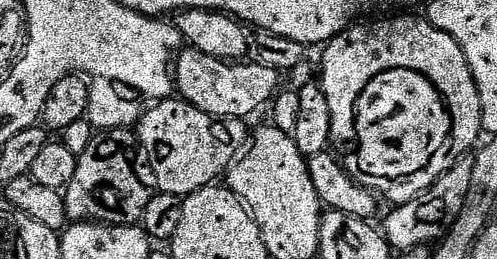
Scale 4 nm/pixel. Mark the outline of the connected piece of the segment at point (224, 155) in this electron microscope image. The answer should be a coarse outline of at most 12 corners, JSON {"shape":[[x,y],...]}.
{"shape":[[184,99],[148,108],[135,132],[162,194],[224,178],[250,137]]}

